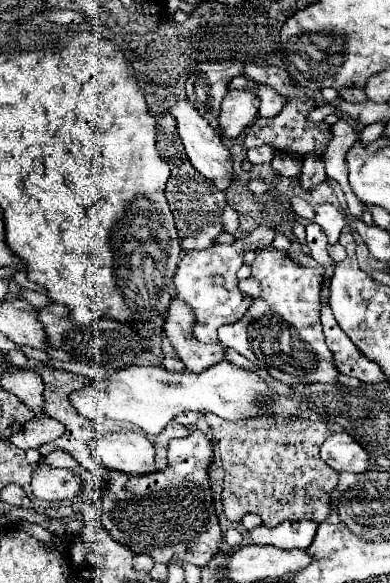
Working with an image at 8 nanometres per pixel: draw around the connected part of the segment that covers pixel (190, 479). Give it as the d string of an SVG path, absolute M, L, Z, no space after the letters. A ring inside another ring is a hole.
M194 431L190 437L172 439L168 445L168 467L144 477L128 477L108 469L108 487L102 491L102 523L106 531L134 553L148 553L156 563L182 559L204 567L220 549L222 531L210 489L210 465L214 461L212 441Z

